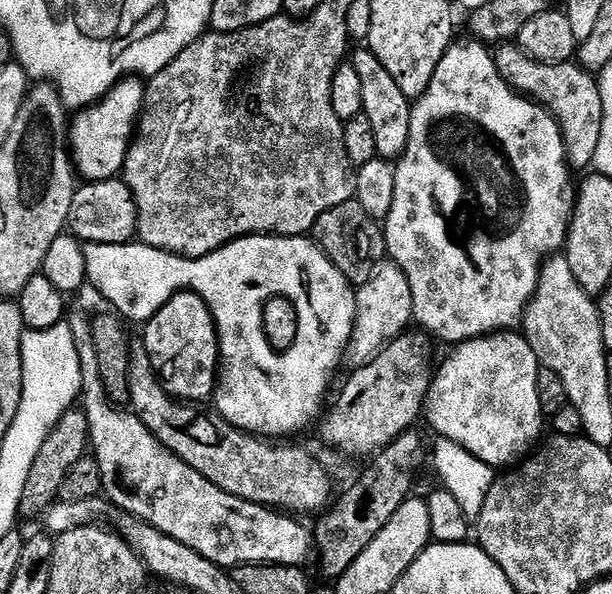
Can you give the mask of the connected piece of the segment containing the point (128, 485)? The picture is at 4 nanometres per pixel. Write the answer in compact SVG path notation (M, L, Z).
M82 309L72 310L67 314L66 321L74 333L78 357L81 359L82 373L82 409L90 421L90 445L99 461L103 479L103 494L116 508L126 513L132 513L133 518L151 524L167 536L174 537L184 545L190 545L196 552L206 557L206 561L217 563L225 569L248 567L251 563L263 563L273 567L303 568L303 563L314 553L314 535L299 523L299 518L288 513L281 513L260 503L251 503L242 497L234 497L218 485L206 480L193 466L187 465L172 450L164 445L150 429L143 425L135 412L115 404L106 393L102 383L102 373L99 370L99 358L94 346L91 314Z

